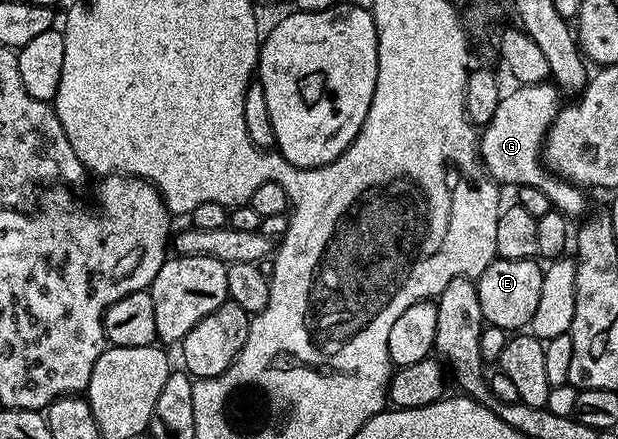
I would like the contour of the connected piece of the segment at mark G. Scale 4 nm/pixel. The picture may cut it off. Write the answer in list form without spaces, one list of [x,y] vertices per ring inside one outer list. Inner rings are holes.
[[[547,81],[536,85],[521,85],[507,90],[502,96],[500,105],[496,109],[496,117],[488,121],[486,127],[480,131],[480,154],[482,166],[491,179],[499,185],[511,183],[514,189],[520,187],[535,187],[540,193],[548,196],[551,208],[562,212],[567,217],[582,217],[587,214],[586,195],[583,188],[573,184],[569,179],[546,170],[542,162],[542,144],[546,141],[546,134],[554,118],[560,110],[560,92],[553,82]]]

